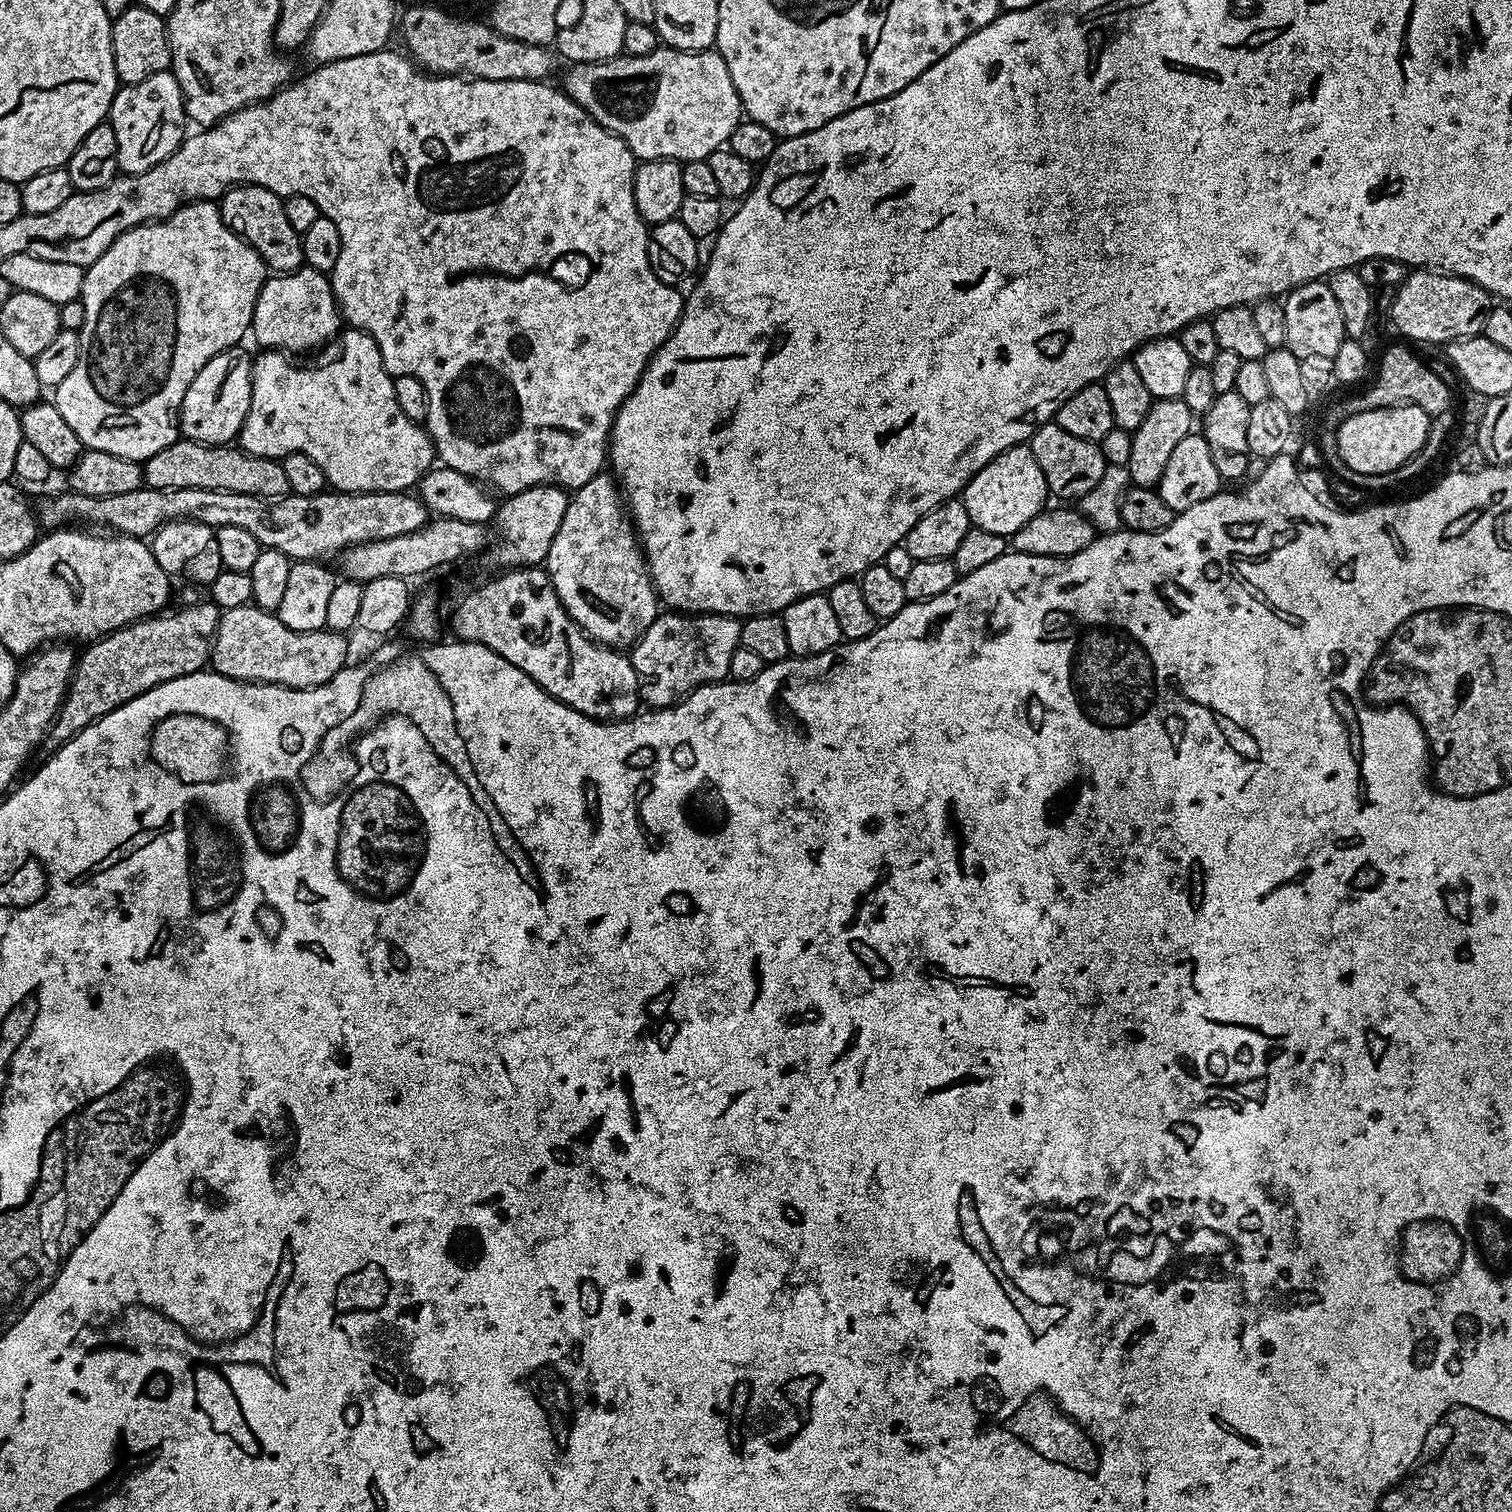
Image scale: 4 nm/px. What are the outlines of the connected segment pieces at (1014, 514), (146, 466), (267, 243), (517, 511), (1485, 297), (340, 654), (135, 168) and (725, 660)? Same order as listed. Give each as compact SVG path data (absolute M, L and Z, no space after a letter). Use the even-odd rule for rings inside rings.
M1023 443L1014 445L982 466L982 470L978 470L978 474L974 474L974 478L970 478L965 486L962 499L966 514L970 514L975 527L1010 538L1015 532L1022 530L1022 526L1026 526L1030 518L1044 511L1049 503L1050 493L1042 474L1042 466L1038 466L1038 458L1034 458L1031 447Z
M178 439L170 446L166 446L166 450L158 450L158 454L154 454L150 459L143 461L144 483L150 488L197 488L198 490L234 490L234 494L250 494L258 496L261 500L279 500L282 496L289 495L288 483L286 482L286 470L280 460L267 460L261 456L251 456L250 453L241 450L236 446L217 446L215 444L199 444L193 440Z
M237 184L225 191L224 195L218 201L220 217L226 222L226 226L241 240L248 243L248 247L258 253L264 259L264 264L276 274L292 274L296 269L304 264L304 241L301 233L290 226L286 219L286 210L284 209L284 200L274 194L274 190L266 190L266 186L257 184Z
M539 484L507 497L505 504L497 507L494 517L500 541L497 544L495 541L490 548L493 558L501 564L499 567L511 570L543 565L548 559L550 542L554 542L554 534L562 526L562 514L566 514L569 499L569 493L554 484Z
M1439 270L1409 271L1394 295L1396 301L1392 304L1392 324L1405 336L1403 339L1440 346L1446 346L1451 340L1481 335L1486 318L1494 306L1492 293L1473 280Z
M249 602L221 611L220 625L212 643L210 657L211 671L222 674L231 680L243 680L245 684L281 684L284 688L317 688L334 674L338 674L349 663L348 639L343 632L295 632L290 630L275 612L267 612Z
M171 71L150 74L146 82L125 84L112 100L110 123L114 138L118 138L118 162L120 172L135 174L145 172L158 162L170 158L183 142L186 129L184 95Z
M668 610L657 615L656 621L640 635L640 639L632 645L630 649L630 659L634 670L638 674L638 686L640 687L640 699L649 709L653 708L671 708L672 705L689 696L695 688L701 688L704 684L719 684L729 679L730 658L734 658L734 650L740 647L740 625L741 621L735 616L719 616L713 612L701 612L699 614L681 614L675 610Z

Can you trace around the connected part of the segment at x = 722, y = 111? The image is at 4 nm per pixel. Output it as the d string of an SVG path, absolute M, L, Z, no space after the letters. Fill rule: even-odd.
M658 46L650 54L642 54L641 56L615 56L612 60L603 60L597 64L572 64L569 72L564 76L564 84L562 83L562 91L570 97L574 102L578 102L578 106L582 106L582 110L586 110L586 114L590 114L590 118L594 122L598 122L606 130L610 130L618 138L622 138L630 146L630 150L636 155L637 161L645 160L678 160L687 162L689 160L707 160L710 153L727 145L730 134L734 134L734 130L742 123L742 109L740 107L740 99L738 98L738 90L734 90L734 82L730 78L730 70L726 70L726 62L715 50L707 52L680 52L676 48L667 46Z

